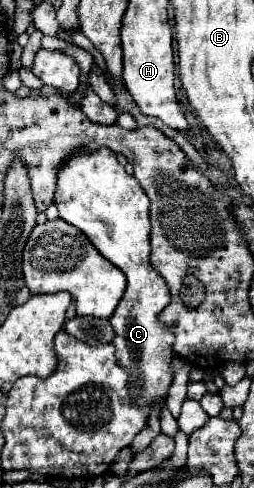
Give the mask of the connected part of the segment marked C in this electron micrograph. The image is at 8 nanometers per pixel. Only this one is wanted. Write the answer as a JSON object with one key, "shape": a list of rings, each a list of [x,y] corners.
{"shape":[[[109,149],[95,151],[89,155],[87,151],[77,151],[65,167],[61,167],[61,175],[57,179],[57,191],[55,191],[55,205],[59,209],[59,215],[63,221],[69,225],[77,227],[87,235],[87,239],[95,245],[95,249],[109,259],[115,267],[119,267],[125,277],[127,277],[127,291],[123,299],[119,301],[115,313],[111,315],[111,327],[115,331],[115,353],[117,353],[117,365],[121,365],[127,375],[129,375],[129,397],[137,407],[153,407],[155,403],[165,403],[169,385],[173,381],[173,341],[175,335],[173,331],[159,321],[159,313],[169,305],[171,293],[169,287],[165,285],[165,279],[155,271],[151,265],[151,243],[149,243],[149,233],[151,233],[151,223],[149,223],[149,199],[143,193],[141,185],[133,175],[125,171],[125,167],[117,161],[115,153]]]}

